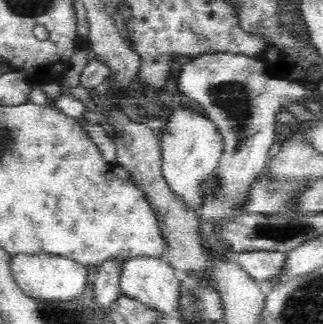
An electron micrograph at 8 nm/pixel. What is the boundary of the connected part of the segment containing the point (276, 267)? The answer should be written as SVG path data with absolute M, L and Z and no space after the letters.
M251 251L235 254L236 262L264 288L266 286L270 288L269 281L281 273L285 259L287 255L281 251Z

